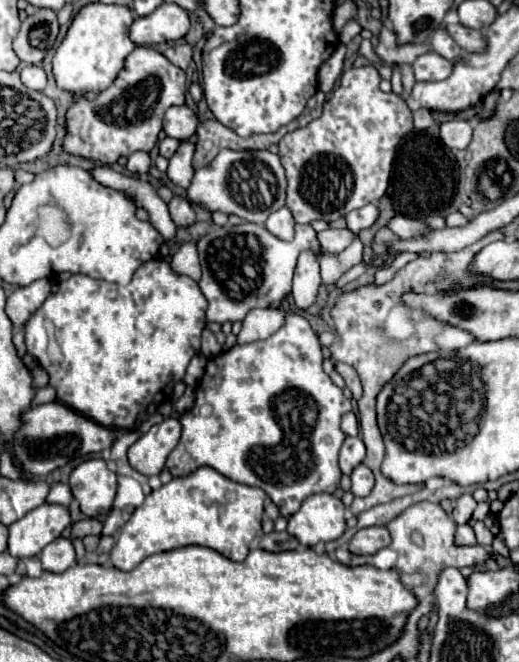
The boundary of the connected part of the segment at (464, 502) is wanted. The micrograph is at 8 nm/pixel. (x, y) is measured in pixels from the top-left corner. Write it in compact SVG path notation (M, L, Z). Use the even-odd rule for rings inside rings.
M464 493L464 495L456 501L456 507L454 507L454 511L452 511L454 521L456 521L458 525L468 523L470 517L472 517L472 513L474 513L474 509L476 509L476 505L478 505L478 503L474 501L474 497L472 497L470 493Z

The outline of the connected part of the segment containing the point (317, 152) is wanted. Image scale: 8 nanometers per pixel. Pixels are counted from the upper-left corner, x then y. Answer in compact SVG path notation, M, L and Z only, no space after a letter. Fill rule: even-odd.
M374 65L352 67L340 77L338 87L324 103L322 117L314 119L306 127L286 133L280 147L280 161L286 169L286 207L292 211L296 223L310 223L314 219L336 221L354 209L360 209L372 201L378 201L388 187L390 169L400 139L412 131L412 111L394 93L380 91L380 73Z

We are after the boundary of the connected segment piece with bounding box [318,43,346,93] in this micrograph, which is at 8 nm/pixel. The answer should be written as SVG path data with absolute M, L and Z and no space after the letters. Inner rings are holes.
M338 45L338 49L332 53L332 57L320 67L320 73L318 73L318 87L324 91L324 93L330 93L336 79L340 77L342 73L342 65L344 65L344 57L346 57L346 45Z

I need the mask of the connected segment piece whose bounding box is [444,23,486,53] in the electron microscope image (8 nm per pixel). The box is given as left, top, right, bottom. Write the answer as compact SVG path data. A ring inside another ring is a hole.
M444 25L448 35L462 47L466 49L468 53L476 53L476 51L482 51L486 47L486 41L482 37L480 31L474 31L474 29L468 29L464 25Z

